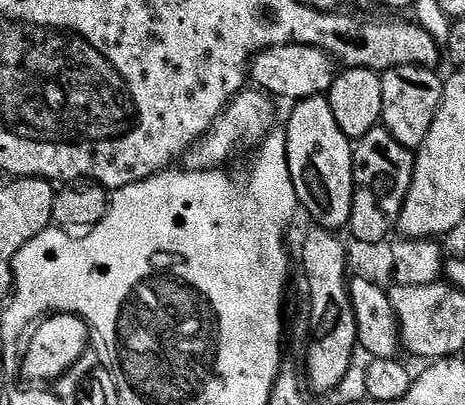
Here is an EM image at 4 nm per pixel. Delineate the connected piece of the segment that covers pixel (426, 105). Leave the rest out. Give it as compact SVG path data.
M396 66L381 74L383 88L383 112L381 122L386 130L399 140L407 149L416 151L427 140L435 112L443 96L443 78L437 75L436 69L427 66Z

